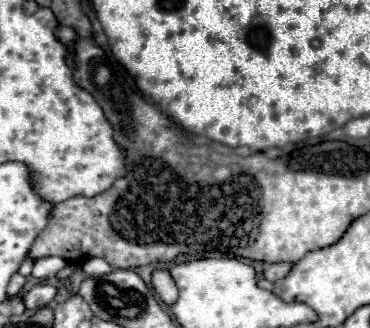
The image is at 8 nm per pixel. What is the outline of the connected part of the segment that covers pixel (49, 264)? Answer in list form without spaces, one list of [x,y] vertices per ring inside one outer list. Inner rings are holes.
[[[44,257],[44,259],[36,259],[34,261],[34,269],[32,269],[32,277],[44,281],[48,277],[54,277],[60,269],[66,267],[66,261],[60,257]]]

